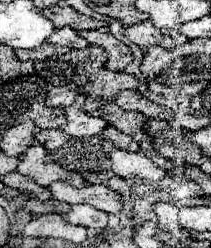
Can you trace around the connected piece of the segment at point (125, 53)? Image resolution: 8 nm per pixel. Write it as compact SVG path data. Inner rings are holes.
M80 31L80 35L90 45L98 45L104 49L106 53L104 67L110 71L122 71L134 59L130 49L124 43L120 43L114 35L110 35L108 31Z

